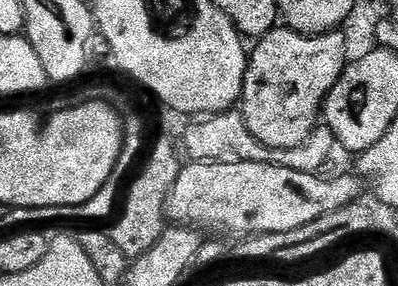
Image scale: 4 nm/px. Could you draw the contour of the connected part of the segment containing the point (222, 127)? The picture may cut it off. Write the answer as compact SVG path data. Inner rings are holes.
M231 110L220 112L216 116L199 119L186 132L186 152L190 158L197 158L202 162L218 162L223 159L225 152L231 152L231 157L239 160L255 160L265 164L284 166L288 170L300 170L300 174L309 172L318 174L322 167L330 160L330 155L336 149L336 141L332 130L325 126L315 128L314 133L307 138L306 143L296 146L292 150L269 148L260 143L248 130L241 111Z

